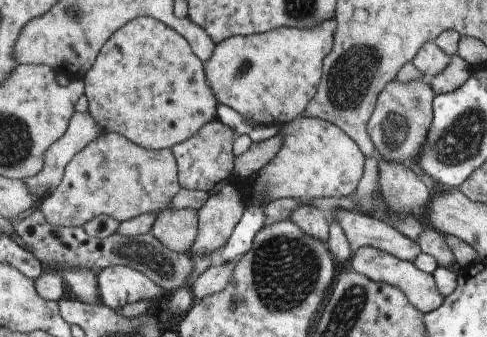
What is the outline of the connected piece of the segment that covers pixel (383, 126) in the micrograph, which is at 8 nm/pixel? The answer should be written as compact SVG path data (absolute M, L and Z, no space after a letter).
M394 79L386 84L386 87L378 94L374 111L367 123L367 132L377 156L416 171L417 158L432 125L435 94L427 79L406 83L400 83Z

